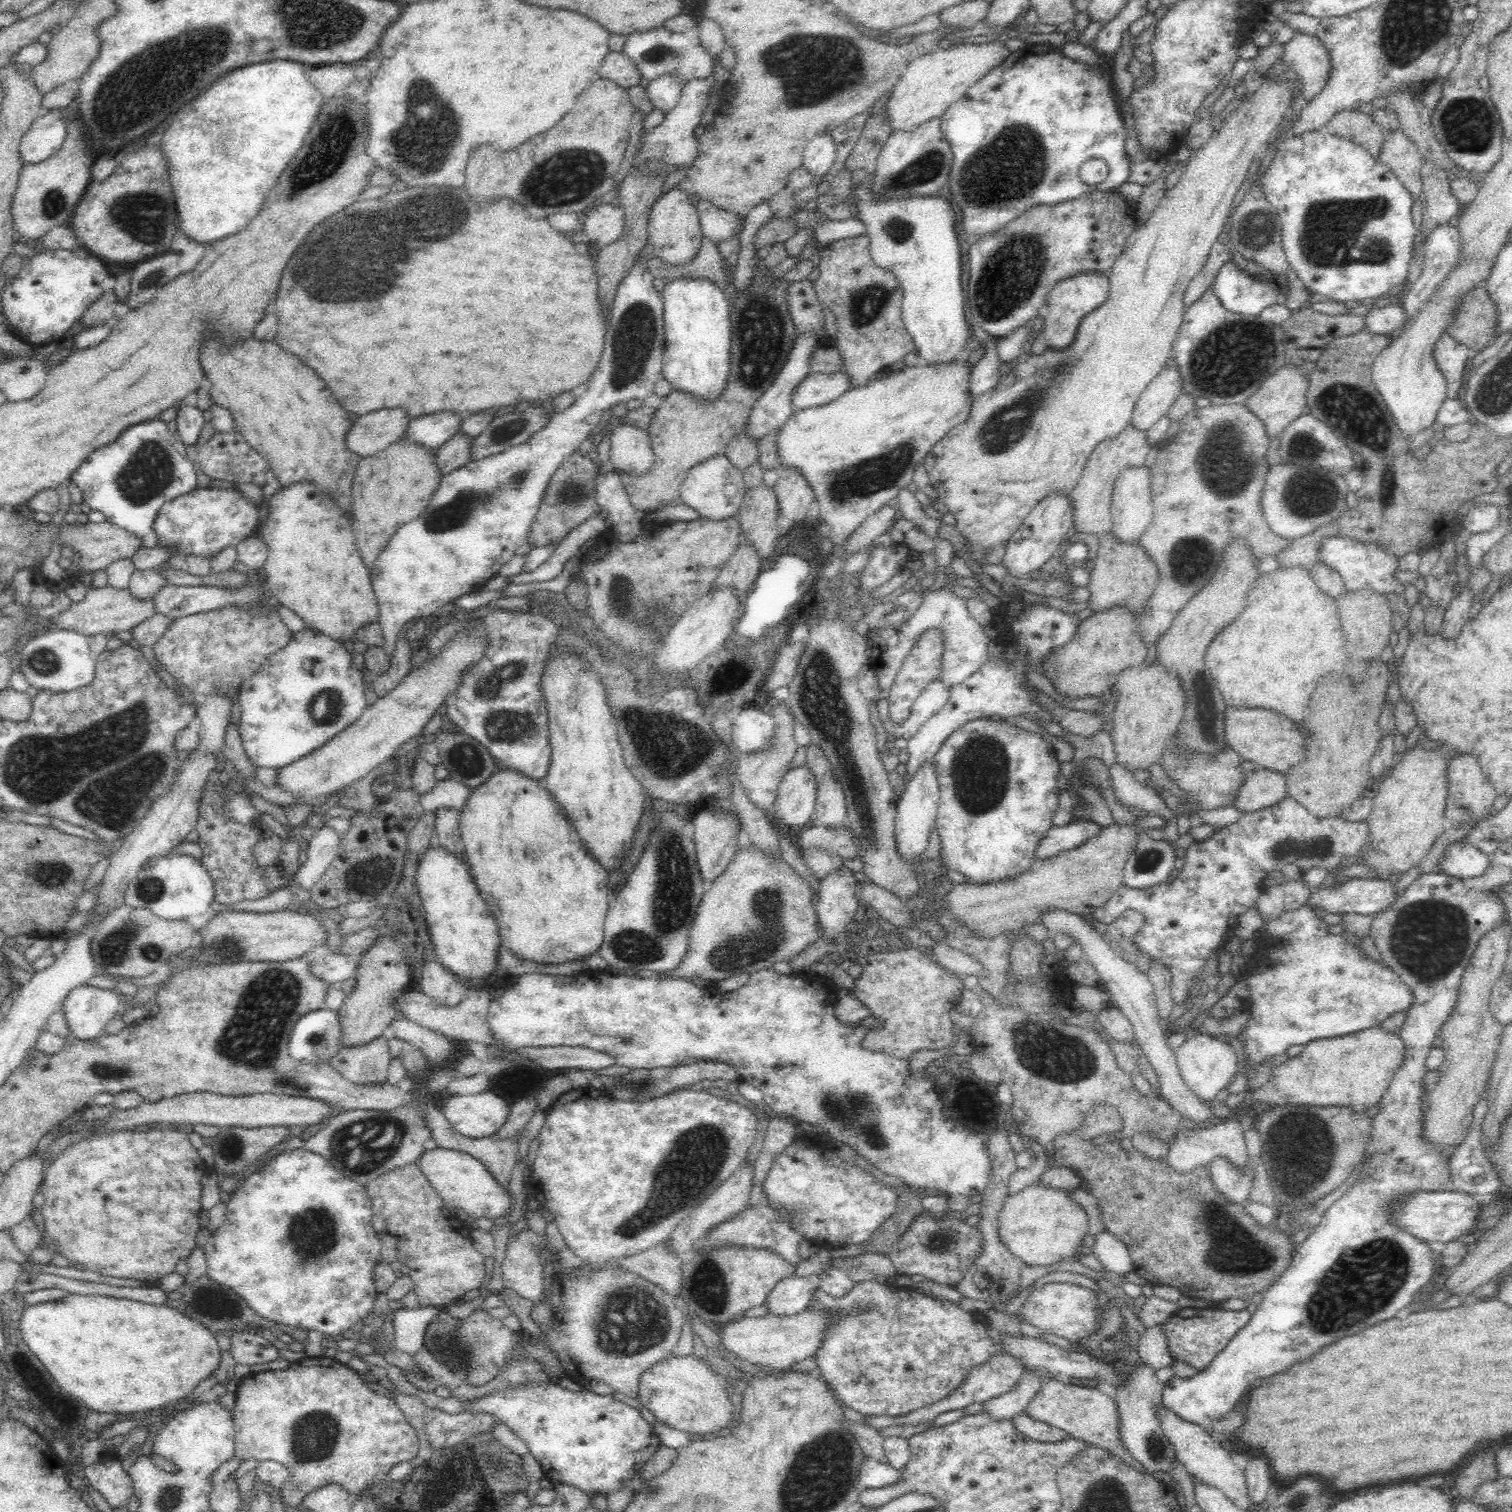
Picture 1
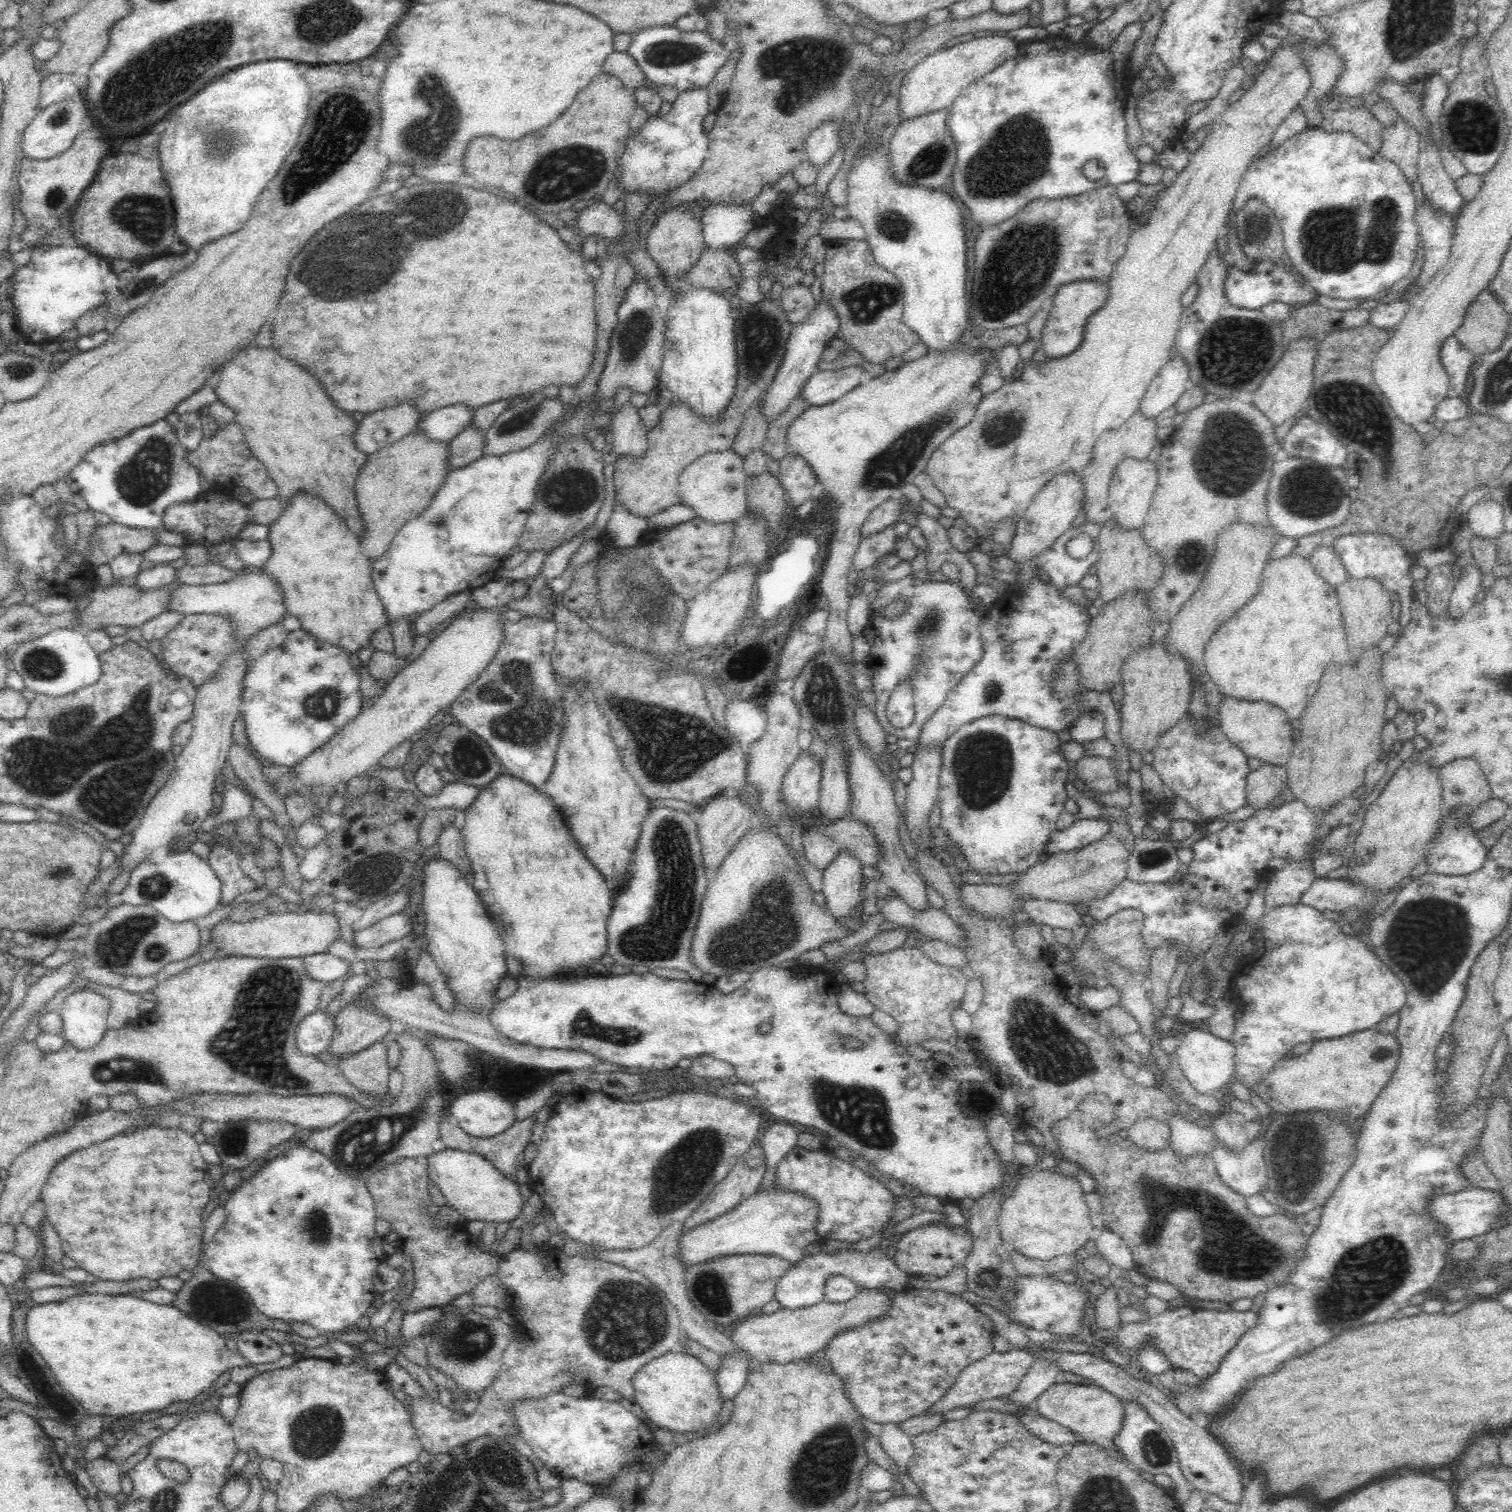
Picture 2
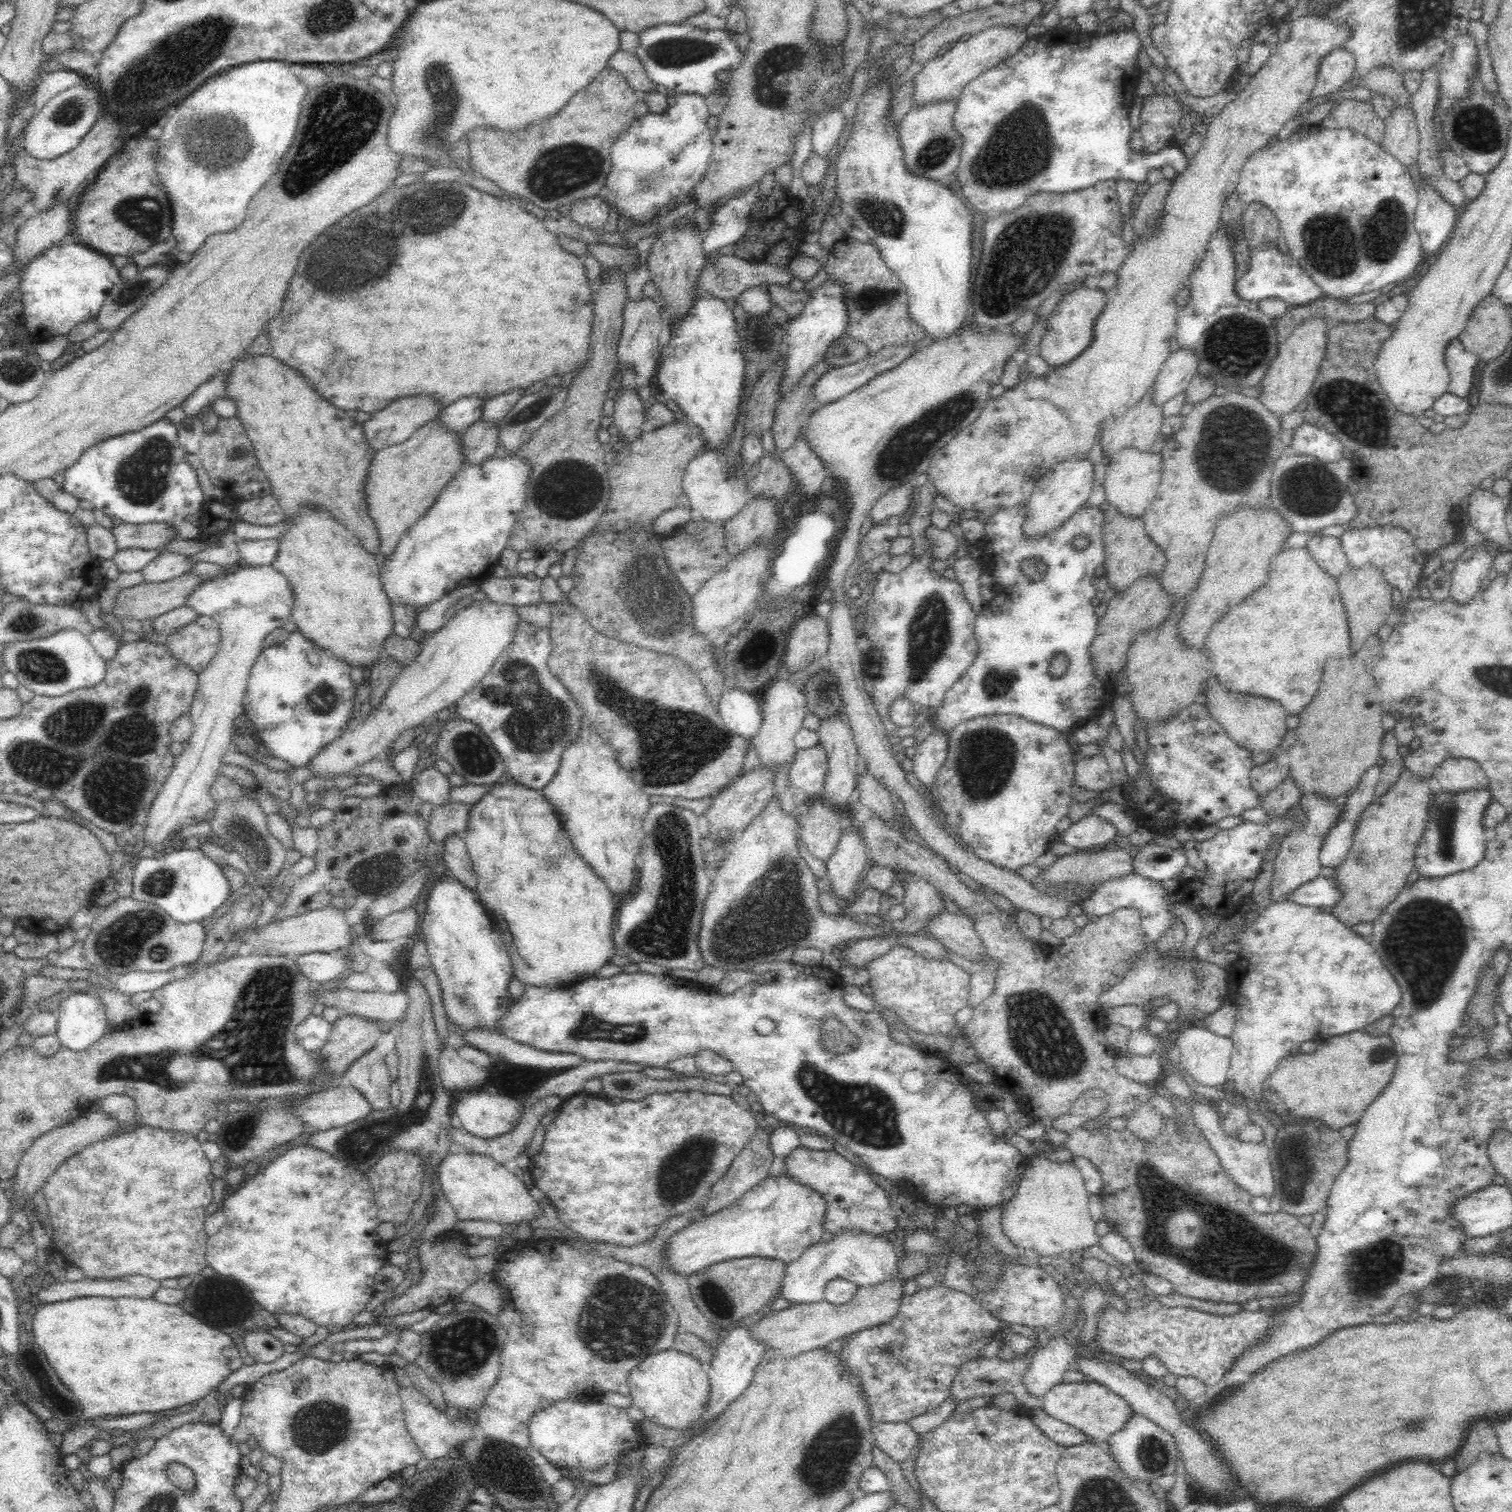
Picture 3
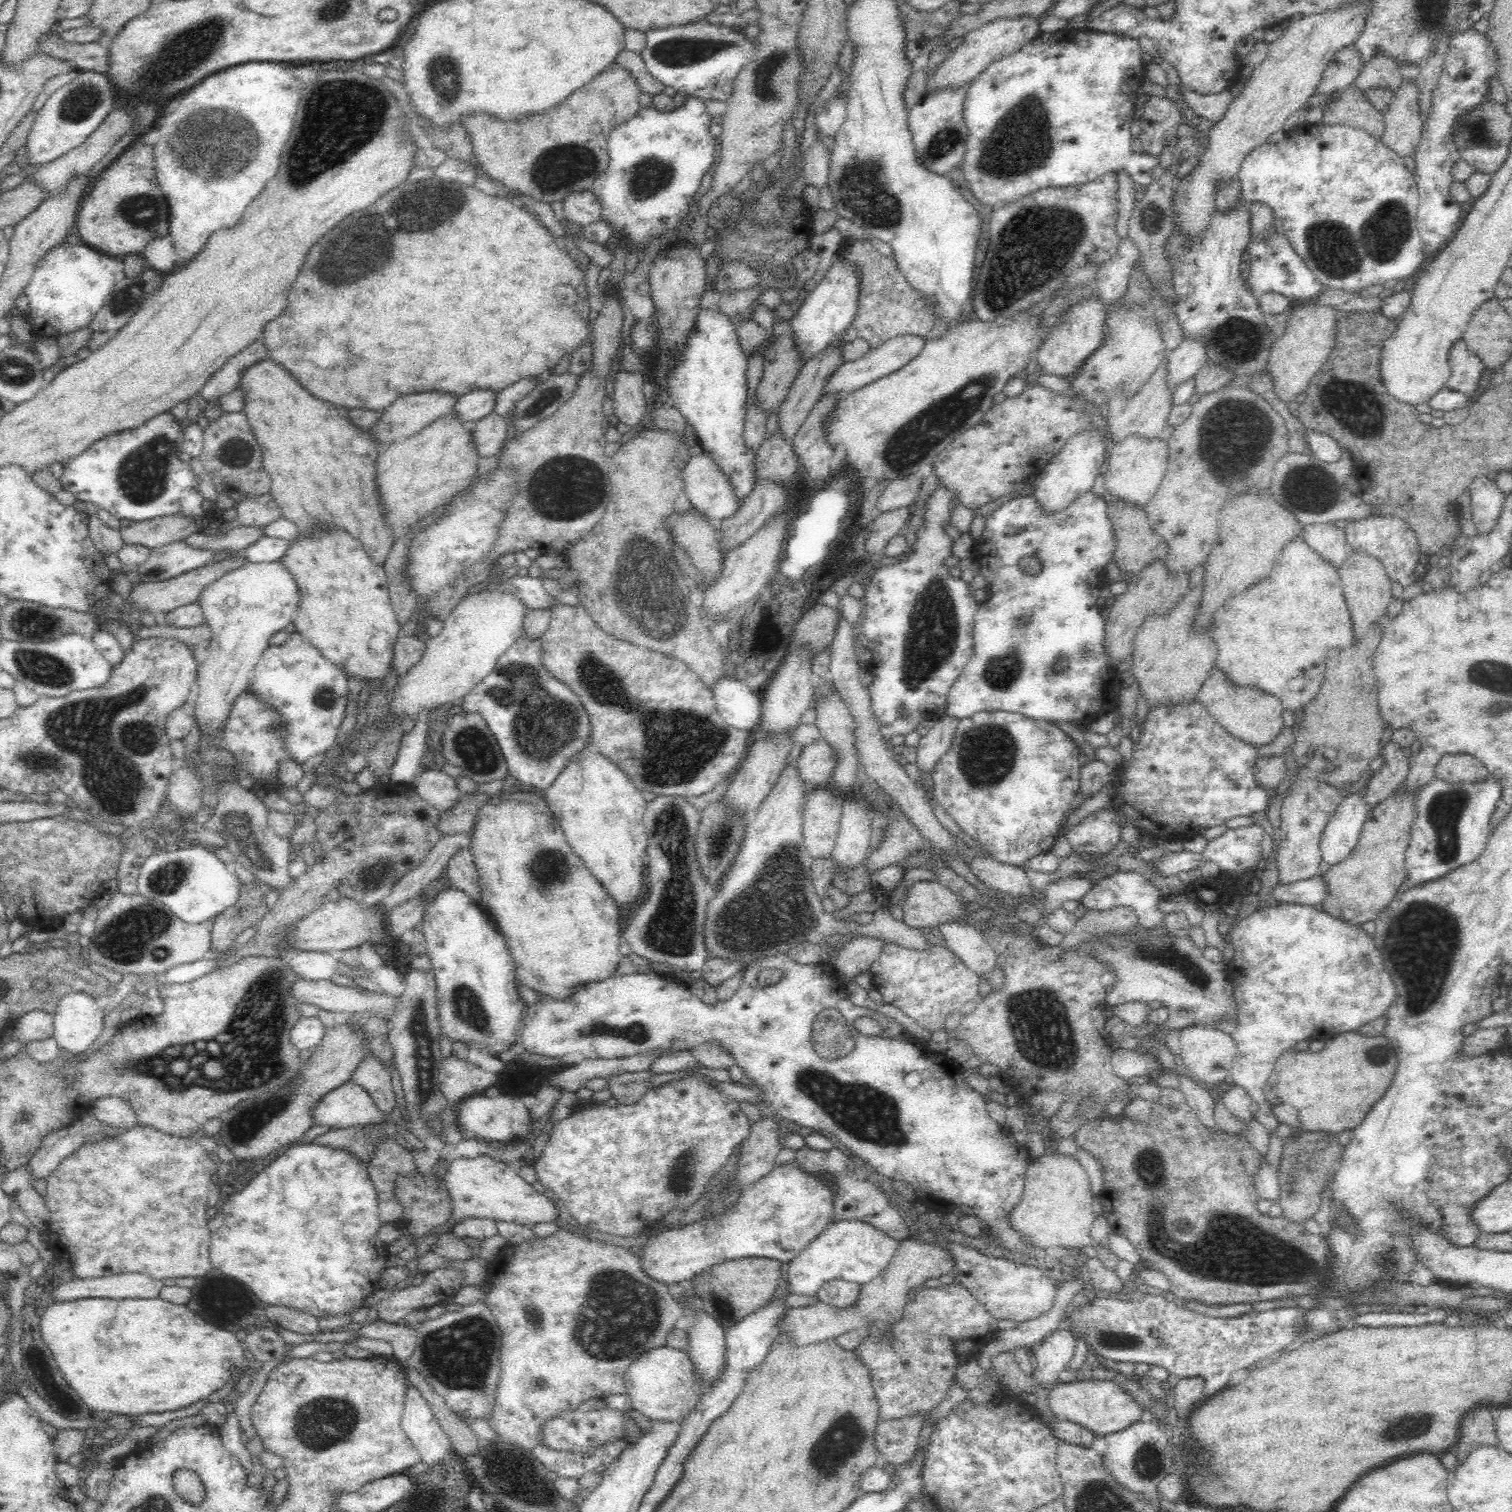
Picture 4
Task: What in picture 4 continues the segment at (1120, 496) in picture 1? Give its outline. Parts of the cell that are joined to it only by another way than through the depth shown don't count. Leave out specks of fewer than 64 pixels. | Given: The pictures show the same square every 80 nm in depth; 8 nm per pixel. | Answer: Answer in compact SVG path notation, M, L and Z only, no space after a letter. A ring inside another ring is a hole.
M1130 434L1114 443L1109 456L1106 470L1104 486L1112 496L1135 504L1136 506L1147 506L1148 502L1154 498L1160 480L1164 478L1168 464L1168 445L1166 441L1154 438L1140 438L1135 434Z

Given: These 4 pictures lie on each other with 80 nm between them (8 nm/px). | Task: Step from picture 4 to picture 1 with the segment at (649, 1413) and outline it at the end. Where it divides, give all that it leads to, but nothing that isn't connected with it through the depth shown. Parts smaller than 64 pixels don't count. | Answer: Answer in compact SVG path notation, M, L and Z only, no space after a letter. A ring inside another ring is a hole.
M691 1354L689 1356L673 1356L657 1363L642 1372L638 1386L638 1400L656 1416L656 1420L676 1430L684 1431L691 1437L709 1437L727 1431L734 1424L734 1405L728 1399L726 1386L706 1363Z

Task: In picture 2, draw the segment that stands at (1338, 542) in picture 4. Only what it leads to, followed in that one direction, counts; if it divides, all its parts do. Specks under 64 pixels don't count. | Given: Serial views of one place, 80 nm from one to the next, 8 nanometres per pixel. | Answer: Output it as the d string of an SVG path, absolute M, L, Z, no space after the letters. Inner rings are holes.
M1332 543L1316 546L1309 556L1312 568L1332 588L1337 588L1348 579L1349 574L1344 568L1340 557L1335 553Z

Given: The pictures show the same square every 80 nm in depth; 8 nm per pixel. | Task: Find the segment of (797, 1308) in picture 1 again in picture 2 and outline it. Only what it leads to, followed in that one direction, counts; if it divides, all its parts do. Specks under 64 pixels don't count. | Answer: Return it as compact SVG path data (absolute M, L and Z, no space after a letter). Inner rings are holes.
M876 1246L870 1252L860 1252L856 1250L842 1250L836 1254L826 1254L818 1252L812 1256L804 1256L798 1263L792 1264L784 1272L782 1278L776 1286L774 1299L780 1303L780 1309L806 1308L817 1302L824 1301L826 1280L830 1276L841 1274L852 1280L858 1287L866 1290L882 1289L882 1291L892 1291L903 1293L910 1290L910 1274L897 1268L894 1258L889 1258L886 1254L885 1246Z

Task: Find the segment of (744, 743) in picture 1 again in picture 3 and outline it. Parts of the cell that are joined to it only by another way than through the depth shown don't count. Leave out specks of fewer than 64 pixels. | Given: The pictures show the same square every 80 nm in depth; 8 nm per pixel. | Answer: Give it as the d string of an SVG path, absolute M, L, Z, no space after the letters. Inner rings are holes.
M725 687L720 694L717 710L724 724L734 733L751 741L758 735L762 722L762 705L752 693L738 687Z

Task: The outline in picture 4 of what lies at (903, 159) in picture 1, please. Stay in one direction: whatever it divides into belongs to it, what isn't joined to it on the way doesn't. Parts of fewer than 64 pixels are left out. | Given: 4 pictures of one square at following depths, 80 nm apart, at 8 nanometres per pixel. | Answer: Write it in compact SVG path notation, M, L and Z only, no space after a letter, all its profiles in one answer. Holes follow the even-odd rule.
M964 82L956 88L934 88L930 93L921 95L920 102L916 103L908 113L908 130L912 132L913 145L916 153L916 160L928 170L936 174L947 174L960 166L965 155L965 144L968 138L968 129L963 115L963 102L971 82Z

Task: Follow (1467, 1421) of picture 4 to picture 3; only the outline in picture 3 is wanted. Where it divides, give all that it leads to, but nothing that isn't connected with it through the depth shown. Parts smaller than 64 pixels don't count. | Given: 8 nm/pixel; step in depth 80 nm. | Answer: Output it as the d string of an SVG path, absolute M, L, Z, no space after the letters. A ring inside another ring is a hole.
M1480 1420L1480 1422L1472 1424L1472 1428L1468 1432L1468 1438L1464 1440L1464 1446L1460 1448L1460 1452L1454 1458L1456 1460L1456 1471L1466 1470L1470 1464L1474 1464L1474 1460L1482 1452L1487 1452L1487 1454L1499 1452L1498 1438L1496 1438L1492 1426L1486 1420Z

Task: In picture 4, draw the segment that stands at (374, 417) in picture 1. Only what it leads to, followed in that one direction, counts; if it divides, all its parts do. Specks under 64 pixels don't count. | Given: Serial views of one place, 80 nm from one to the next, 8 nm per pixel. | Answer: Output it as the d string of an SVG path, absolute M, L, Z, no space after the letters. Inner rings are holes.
M422 392L400 396L391 406L383 409L383 415L371 428L370 436L380 445L396 442L400 438L408 438L408 436L420 432L427 424L434 422L437 418L449 414L456 406L458 398L460 397L448 392Z

